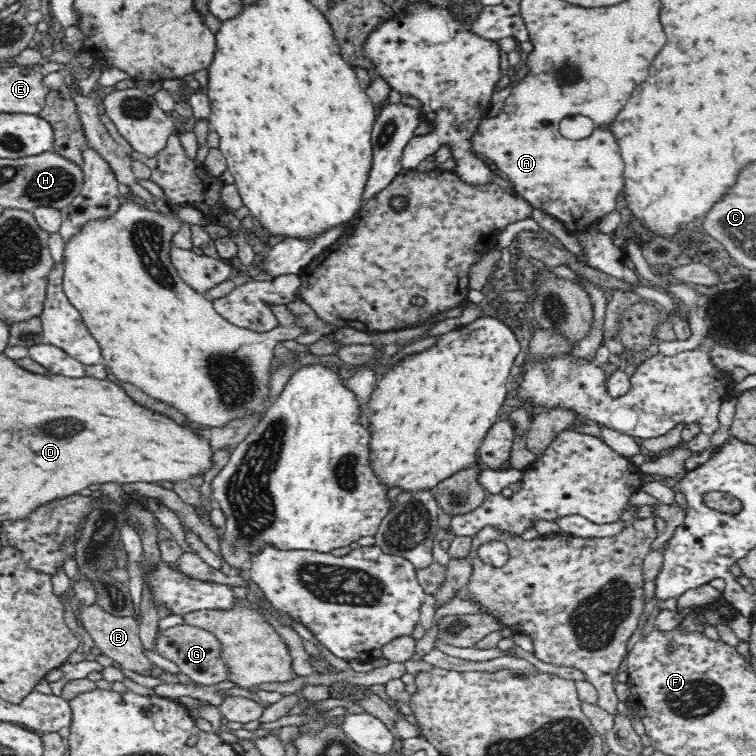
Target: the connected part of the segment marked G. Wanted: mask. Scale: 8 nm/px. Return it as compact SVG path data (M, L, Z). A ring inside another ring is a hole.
M188 623L159 631L155 651L162 658L172 661L181 673L200 684L218 684L228 680L231 669L225 664L222 643L210 631L190 626Z

